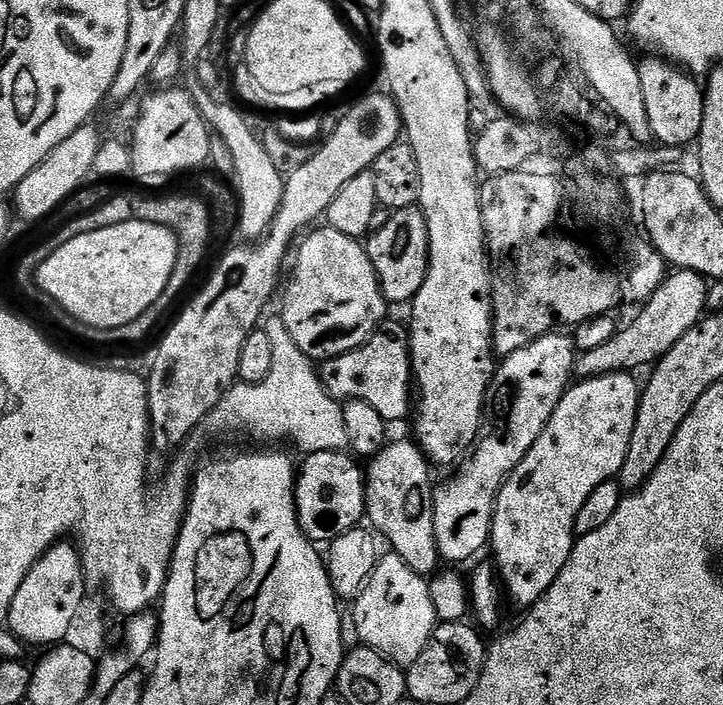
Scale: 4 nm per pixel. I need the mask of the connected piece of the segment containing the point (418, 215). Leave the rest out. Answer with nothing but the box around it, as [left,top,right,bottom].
[367,206,430,305]

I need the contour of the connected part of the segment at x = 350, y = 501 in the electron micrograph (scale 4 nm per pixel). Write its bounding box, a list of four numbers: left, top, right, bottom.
[296,451,366,546]

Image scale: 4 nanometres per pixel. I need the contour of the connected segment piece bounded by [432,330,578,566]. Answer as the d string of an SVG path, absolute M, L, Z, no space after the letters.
M553 330L548 333L548 335L538 338L534 342L530 342L530 346L522 346L522 350L514 350L514 354L503 357L499 361L498 367L495 369L492 383L488 385L488 395L487 399L490 403L487 405L486 412L489 417L497 416L497 420L493 422L492 429L487 432L486 435L479 441L478 446L471 449L470 455L455 469L456 477L453 480L448 480L444 485L437 487L435 489L432 498L432 509L434 510L434 538L436 539L436 545L440 551L441 561L450 563L452 566L460 566L463 560L472 560L480 551L487 549L490 544L490 537L492 535L492 515L494 514L494 506L496 505L496 496L500 493L500 487L503 486L504 481L508 479L508 475L514 471L514 469L519 466L522 462L522 458L526 458L526 454L530 454L530 446L534 446L534 442L538 442L538 438L542 434L542 430L550 422L550 418L554 414L554 410L560 404L561 398L564 397L565 392L568 391L570 385L574 380L574 369L576 367L576 357L578 355L576 350L575 339L571 335L563 336L563 331Z

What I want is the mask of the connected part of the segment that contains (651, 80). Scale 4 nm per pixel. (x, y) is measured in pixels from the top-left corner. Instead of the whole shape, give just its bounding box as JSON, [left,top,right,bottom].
[639,54,703,148]

